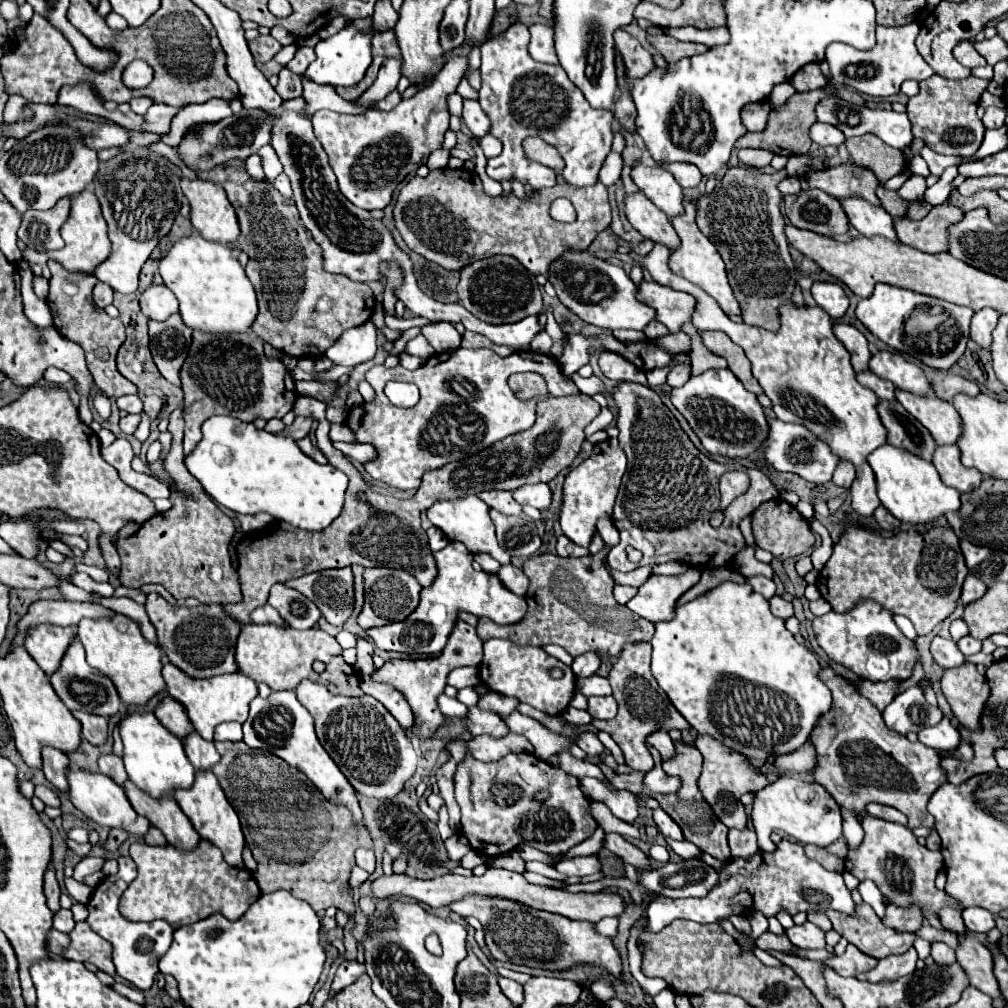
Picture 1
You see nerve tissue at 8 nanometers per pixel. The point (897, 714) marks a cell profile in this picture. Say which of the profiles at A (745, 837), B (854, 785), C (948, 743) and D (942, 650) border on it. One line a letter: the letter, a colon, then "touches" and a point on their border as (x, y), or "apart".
A: apart
B: touches (889, 728)
C: touches (931, 726)
D: apart

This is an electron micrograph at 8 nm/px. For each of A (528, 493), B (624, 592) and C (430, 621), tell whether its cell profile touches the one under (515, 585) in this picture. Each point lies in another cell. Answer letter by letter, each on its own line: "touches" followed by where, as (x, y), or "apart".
A: apart
B: apart
C: touches (507, 588)

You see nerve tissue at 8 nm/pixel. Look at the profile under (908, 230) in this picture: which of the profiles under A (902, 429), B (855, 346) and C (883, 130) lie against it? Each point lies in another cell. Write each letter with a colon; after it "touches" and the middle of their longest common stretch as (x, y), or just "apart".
A: apart
B: apart
C: apart

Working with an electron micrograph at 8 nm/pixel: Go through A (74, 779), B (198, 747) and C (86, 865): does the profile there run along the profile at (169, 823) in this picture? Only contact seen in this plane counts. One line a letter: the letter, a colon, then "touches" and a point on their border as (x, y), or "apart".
A: touches (134, 808)
B: apart
C: apart

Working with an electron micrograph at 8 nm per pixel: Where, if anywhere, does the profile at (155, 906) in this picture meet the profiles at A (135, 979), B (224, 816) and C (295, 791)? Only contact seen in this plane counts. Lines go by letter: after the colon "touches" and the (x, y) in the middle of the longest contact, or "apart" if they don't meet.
A: touches (126, 889)
B: touches (221, 852)
C: touches (256, 883)

